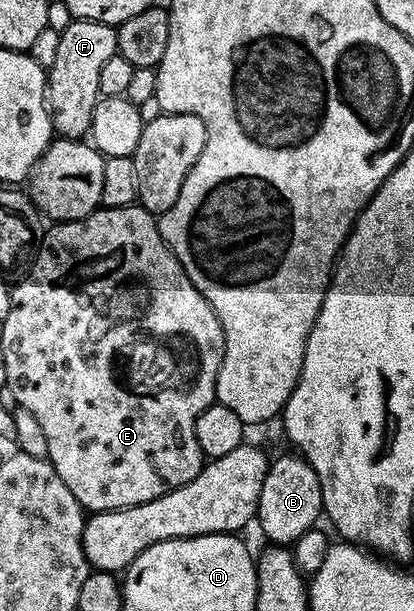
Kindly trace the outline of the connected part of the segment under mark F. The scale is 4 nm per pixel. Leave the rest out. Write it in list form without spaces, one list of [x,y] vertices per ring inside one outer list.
[[[69,21],[69,26],[60,34],[56,42],[56,51],[52,54],[52,67],[46,70],[46,97],[48,99],[48,115],[52,117],[52,129],[57,135],[66,138],[83,139],[92,128],[92,110],[100,97],[98,76],[102,64],[110,60],[110,56],[118,53],[116,48],[116,31],[104,22]]]

